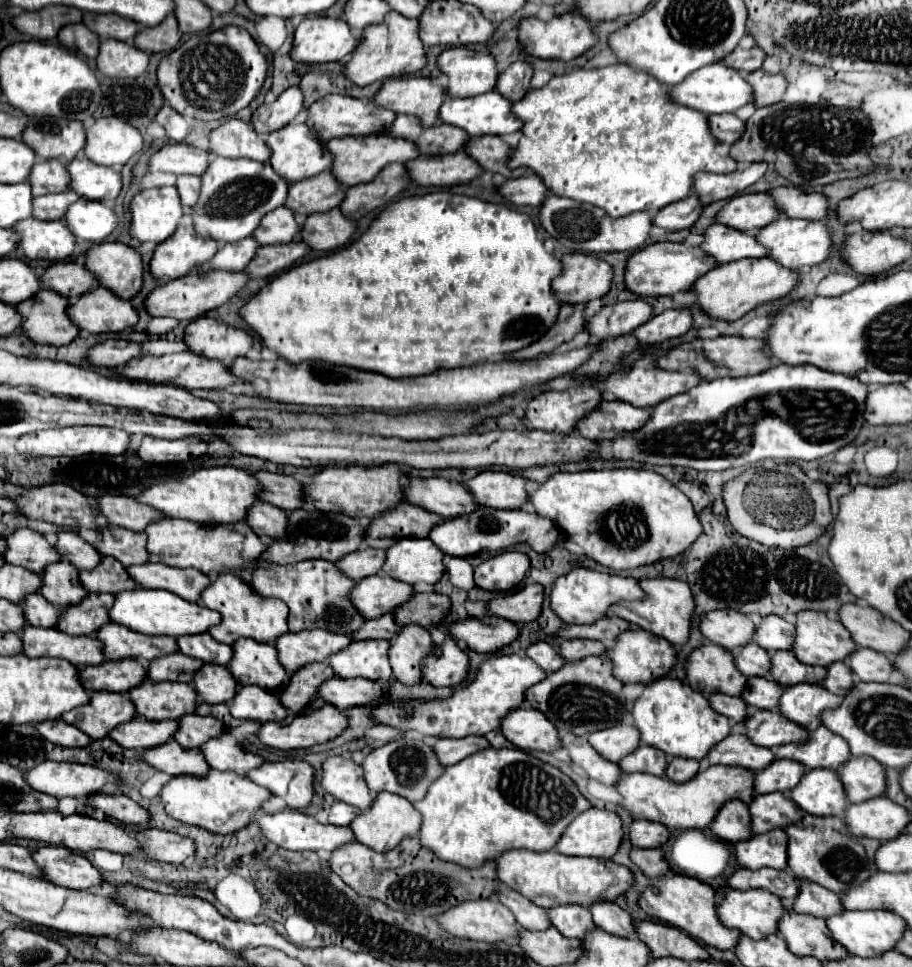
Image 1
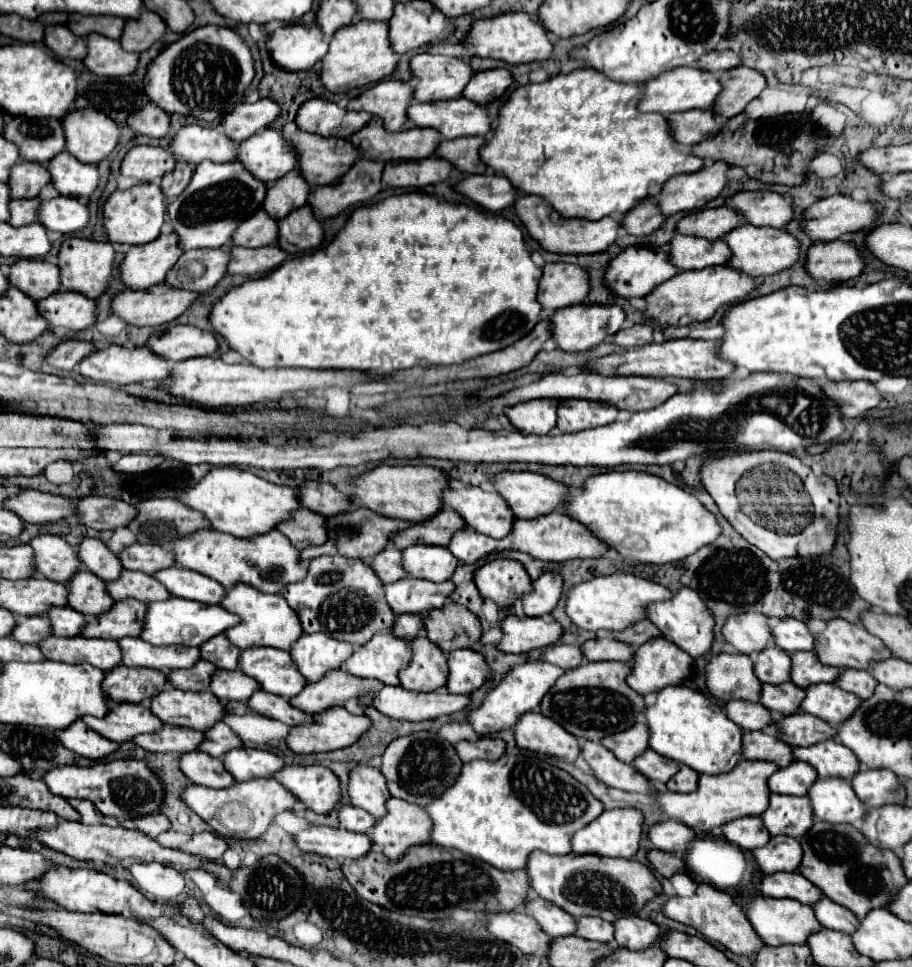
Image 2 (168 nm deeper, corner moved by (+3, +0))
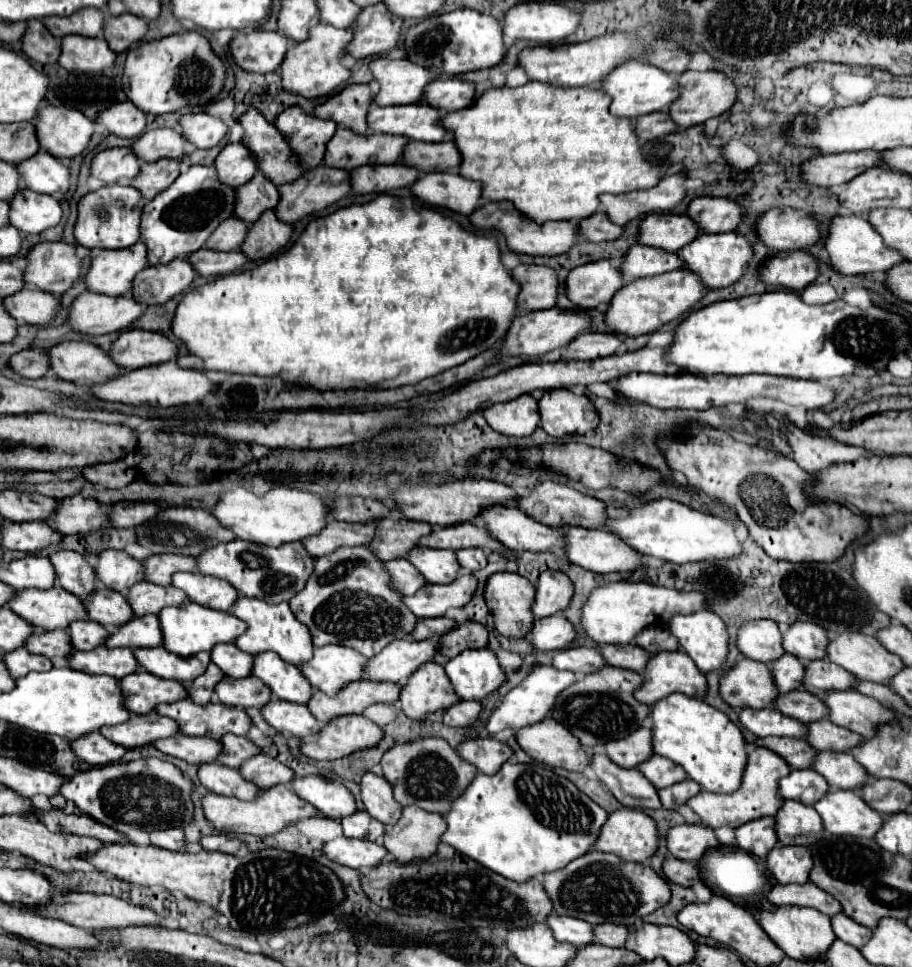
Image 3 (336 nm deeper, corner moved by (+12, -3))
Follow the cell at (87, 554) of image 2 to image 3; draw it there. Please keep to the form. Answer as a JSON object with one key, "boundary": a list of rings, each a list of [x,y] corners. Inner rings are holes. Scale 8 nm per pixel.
{"boundary":[[[106,549],[96,555],[94,565],[96,577],[114,591],[126,591],[126,587],[132,587],[134,583],[142,581],[142,563],[138,559],[132,559],[130,555]]]}

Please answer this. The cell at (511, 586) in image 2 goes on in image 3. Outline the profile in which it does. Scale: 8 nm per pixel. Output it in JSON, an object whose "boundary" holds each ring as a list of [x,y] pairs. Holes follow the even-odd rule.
{"boundary":[[[494,573],[488,577],[484,585],[484,601],[494,617],[494,627],[500,635],[506,637],[524,637],[530,631],[530,623],[534,617],[530,615],[530,603],[534,601],[534,585],[518,573]]]}

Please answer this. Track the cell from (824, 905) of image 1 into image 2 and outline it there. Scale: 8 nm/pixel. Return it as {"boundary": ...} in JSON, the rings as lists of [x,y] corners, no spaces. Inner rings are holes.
{"boundary":[[[827,896],[821,898],[821,900],[813,906],[813,910],[815,910],[817,920],[819,920],[825,928],[851,934],[851,932],[855,932],[855,928],[859,926],[859,918],[857,918],[853,912],[849,912],[847,908],[835,904],[835,902],[829,900]]]}

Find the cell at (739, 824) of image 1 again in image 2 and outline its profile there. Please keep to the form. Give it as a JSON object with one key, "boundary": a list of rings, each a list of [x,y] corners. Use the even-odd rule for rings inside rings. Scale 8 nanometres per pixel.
{"boundary":[[[745,816],[727,822],[723,826],[723,836],[743,850],[761,848],[763,844],[767,844],[767,840],[771,840],[771,834],[767,832],[767,828],[763,828],[761,816]]]}

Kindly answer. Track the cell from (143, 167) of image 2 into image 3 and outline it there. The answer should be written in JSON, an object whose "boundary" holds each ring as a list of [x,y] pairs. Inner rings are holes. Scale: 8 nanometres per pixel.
{"boundary":[[[114,147],[100,151],[92,161],[92,175],[112,185],[122,177],[134,179],[140,173],[140,159],[130,147]]]}

